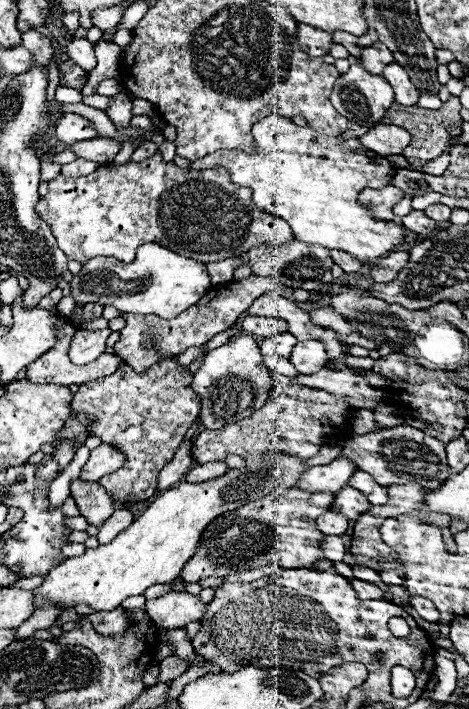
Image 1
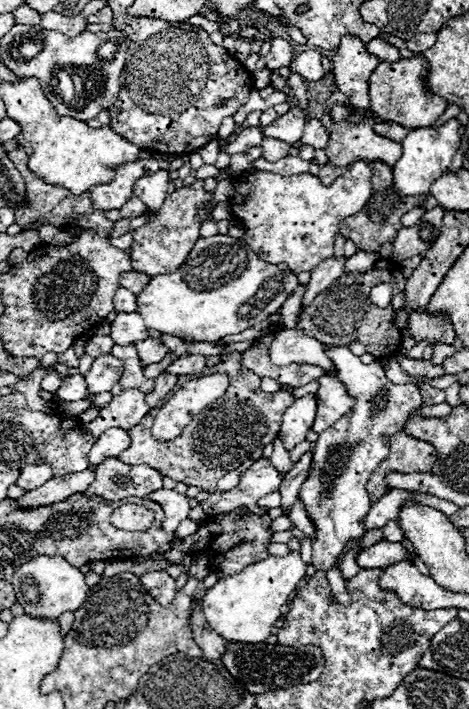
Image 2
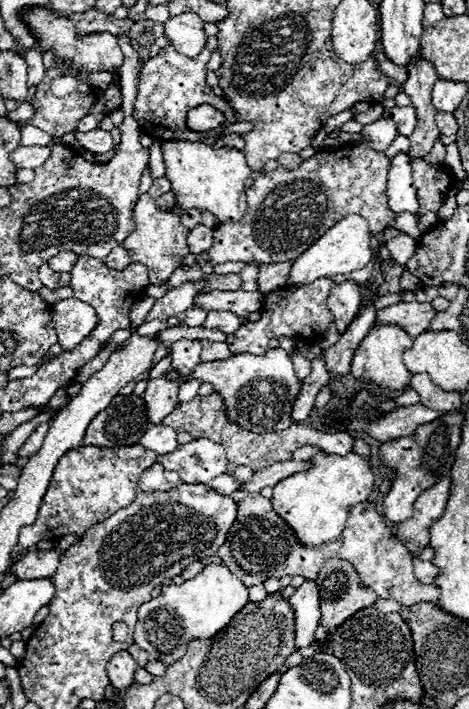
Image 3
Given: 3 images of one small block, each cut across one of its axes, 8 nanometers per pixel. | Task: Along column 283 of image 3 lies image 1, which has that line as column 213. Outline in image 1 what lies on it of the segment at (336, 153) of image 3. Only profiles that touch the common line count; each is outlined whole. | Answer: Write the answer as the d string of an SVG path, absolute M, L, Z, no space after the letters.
M160 152L142 162L106 164L88 176L58 174L48 182L48 194L40 198L36 212L50 224L58 240L58 248L66 254L66 258L80 264L96 256L114 256L120 262L130 264L136 258L136 248L146 242L156 242L180 256L208 264L242 256L256 246L278 246L294 240L288 222L256 210L250 190L234 186L224 168L178 168L174 162L164 162Z

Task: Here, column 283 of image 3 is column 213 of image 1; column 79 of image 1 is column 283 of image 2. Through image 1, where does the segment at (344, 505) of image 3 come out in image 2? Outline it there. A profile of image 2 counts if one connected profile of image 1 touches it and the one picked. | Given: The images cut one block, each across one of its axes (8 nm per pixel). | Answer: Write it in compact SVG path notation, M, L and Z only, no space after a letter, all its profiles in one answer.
M288 552L286 556L268 556L262 562L246 566L242 572L220 578L204 596L202 612L206 618L206 626L222 636L226 642L244 642L256 644L264 642L274 624L282 616L282 606L290 600L296 590L296 584L304 578L306 564L302 562L298 552Z

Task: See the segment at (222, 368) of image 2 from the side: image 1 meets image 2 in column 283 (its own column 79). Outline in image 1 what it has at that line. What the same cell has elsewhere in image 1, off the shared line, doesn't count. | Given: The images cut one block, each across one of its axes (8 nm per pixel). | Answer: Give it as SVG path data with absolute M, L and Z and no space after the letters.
M166 356L144 374L136 374L122 364L112 376L86 382L74 394L70 418L86 414L90 418L88 434L98 436L104 444L112 444L126 456L118 472L98 482L112 500L146 500L158 492L156 478L160 470L174 458L200 412L200 398L192 394L190 382L192 374L188 368L180 366L176 356Z

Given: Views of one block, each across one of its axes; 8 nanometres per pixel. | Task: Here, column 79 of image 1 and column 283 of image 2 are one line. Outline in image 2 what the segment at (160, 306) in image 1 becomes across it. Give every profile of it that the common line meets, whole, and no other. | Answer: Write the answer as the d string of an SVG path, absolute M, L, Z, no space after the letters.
M218 234L212 238L200 238L186 262L170 274L152 276L140 294L136 294L138 314L144 318L150 330L170 334L182 342L216 342L224 336L238 334L264 322L270 314L276 314L286 298L296 290L298 278L294 272L280 272L274 264L262 262L254 250L250 250L240 238Z

